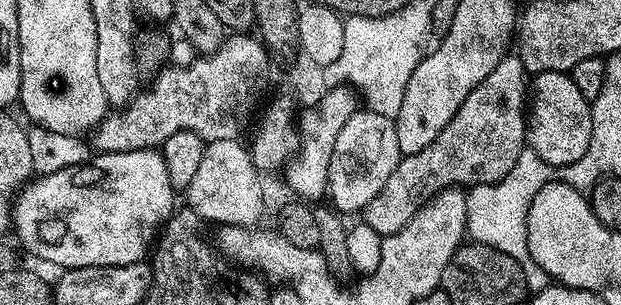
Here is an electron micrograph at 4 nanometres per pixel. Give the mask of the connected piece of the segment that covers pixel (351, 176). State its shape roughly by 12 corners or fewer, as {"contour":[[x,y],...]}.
{"contour":[[356,110],[330,158],[327,198],[363,212],[401,158],[395,122]]}

